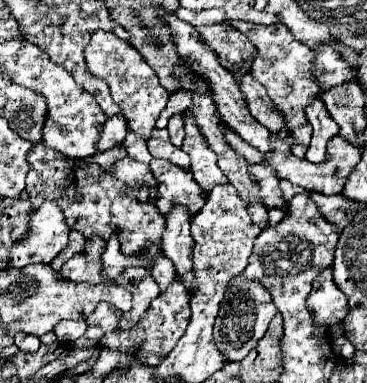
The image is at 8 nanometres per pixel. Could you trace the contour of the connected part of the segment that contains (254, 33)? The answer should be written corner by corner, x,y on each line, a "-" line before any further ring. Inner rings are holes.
233,20
231,24
233,24
235,30
245,34
257,46
259,54
253,60
251,74
257,82
261,82
265,86
265,90
267,90
269,98
273,100
273,104
279,106
279,110
285,114
287,128
295,130
295,128
307,124
305,106
315,96
319,96
319,82
317,82
315,70
313,70
315,52
309,46
305,46
303,42
299,42
297,38
293,38
289,28
285,28
281,24
259,26
259,24
241,22
241,20

